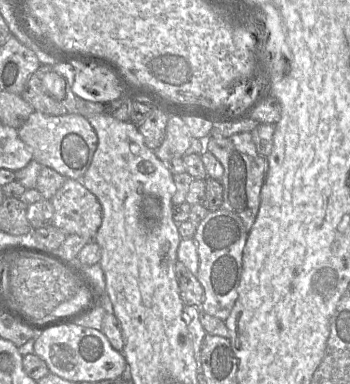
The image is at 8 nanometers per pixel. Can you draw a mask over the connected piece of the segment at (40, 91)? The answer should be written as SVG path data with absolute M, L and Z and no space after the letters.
M41 64L39 68L31 74L20 95L33 107L34 111L53 116L65 115L68 112L61 101L57 101L48 95L42 85L43 76L52 71L53 65Z

